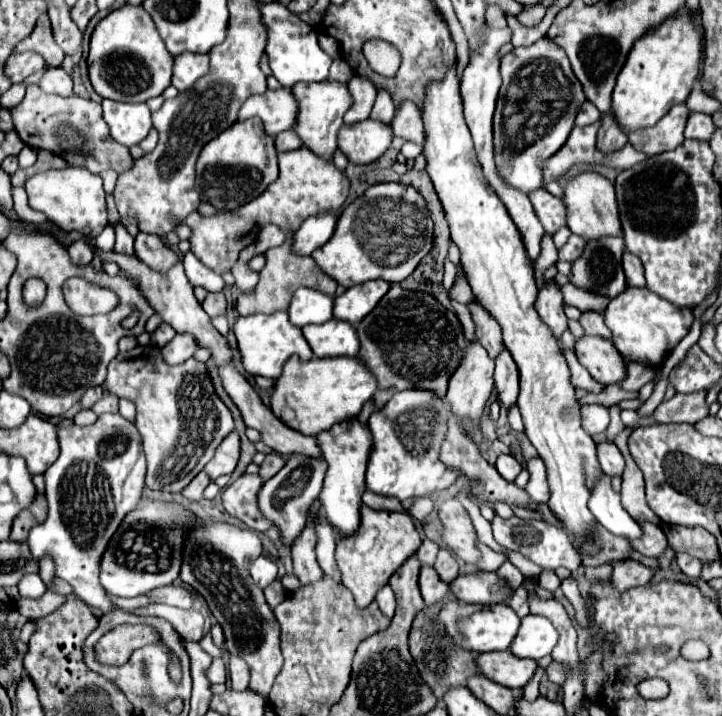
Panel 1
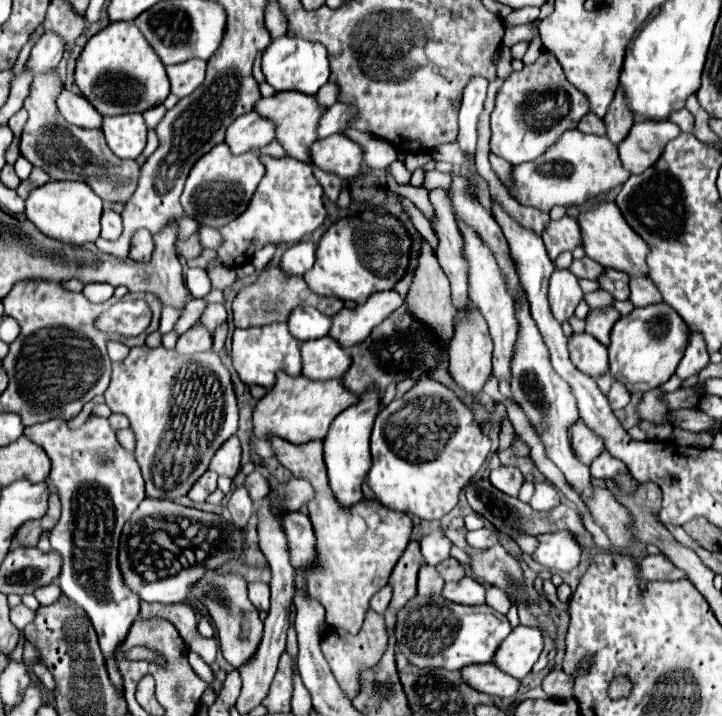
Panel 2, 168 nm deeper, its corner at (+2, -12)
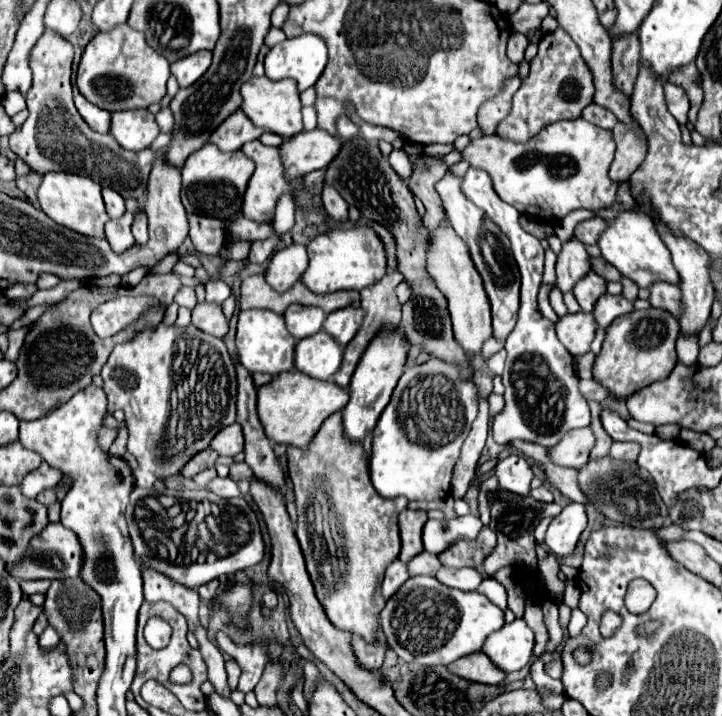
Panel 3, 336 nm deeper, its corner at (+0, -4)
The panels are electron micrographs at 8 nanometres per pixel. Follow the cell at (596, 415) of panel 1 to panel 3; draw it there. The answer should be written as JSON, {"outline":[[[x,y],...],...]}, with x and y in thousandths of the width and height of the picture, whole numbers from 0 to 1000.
{"outline":[[[810,595],[794,603],[785,603],[783,615],[777,615],[771,626],[760,628],[760,637],[766,637],[766,645],[777,651],[807,654],[813,648],[813,640],[821,623],[824,623],[824,606],[816,595]]]}

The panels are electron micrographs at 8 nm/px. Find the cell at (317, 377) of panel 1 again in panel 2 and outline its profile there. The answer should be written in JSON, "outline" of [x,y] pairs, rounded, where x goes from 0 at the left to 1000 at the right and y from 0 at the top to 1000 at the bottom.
{"outline":[[[386,520],[381,539],[356,561],[350,575],[350,609],[370,615],[375,609],[386,609],[403,620],[422,620],[436,612],[450,612],[456,592],[464,587],[467,578],[472,578],[478,570],[494,564],[494,553],[475,542],[470,531],[428,531],[422,525],[398,525],[395,520]]]}

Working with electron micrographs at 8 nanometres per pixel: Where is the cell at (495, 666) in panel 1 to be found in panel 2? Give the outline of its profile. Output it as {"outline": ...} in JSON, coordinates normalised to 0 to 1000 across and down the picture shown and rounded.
{"outline":[[[683,925],[647,930],[639,936],[639,947],[658,964],[688,975],[708,975],[719,964],[719,950],[694,939]]]}

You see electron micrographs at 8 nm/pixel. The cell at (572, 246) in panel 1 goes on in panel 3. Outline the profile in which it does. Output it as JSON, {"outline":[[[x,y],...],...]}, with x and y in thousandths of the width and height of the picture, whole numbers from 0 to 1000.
{"outline":[[[819,360],[819,374],[838,391],[855,394],[860,388],[860,380],[855,374],[849,374],[843,366],[838,366],[835,360]]]}

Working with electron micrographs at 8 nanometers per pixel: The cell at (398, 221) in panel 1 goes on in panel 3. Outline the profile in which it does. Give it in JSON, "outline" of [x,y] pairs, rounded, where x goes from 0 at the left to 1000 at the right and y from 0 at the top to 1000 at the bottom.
{"outline":[[[511,316],[464,318],[442,327],[428,341],[428,374],[420,383],[420,397],[436,411],[453,411],[467,405],[503,405],[517,399],[536,383],[536,355],[525,327]]]}

